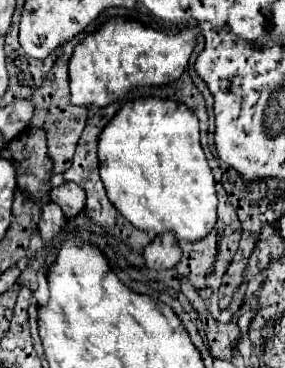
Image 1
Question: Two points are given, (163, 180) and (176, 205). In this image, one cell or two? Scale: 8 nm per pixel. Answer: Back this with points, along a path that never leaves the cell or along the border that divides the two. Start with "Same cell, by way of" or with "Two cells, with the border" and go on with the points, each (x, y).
Same cell, by way of (167, 192)

